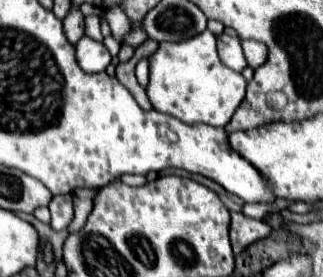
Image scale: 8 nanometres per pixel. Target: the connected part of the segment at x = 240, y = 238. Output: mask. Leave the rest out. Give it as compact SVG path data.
M230 212L230 215L229 237L234 254L240 254L246 246L260 238L266 238L272 232L272 228L262 220L246 218L242 212Z

